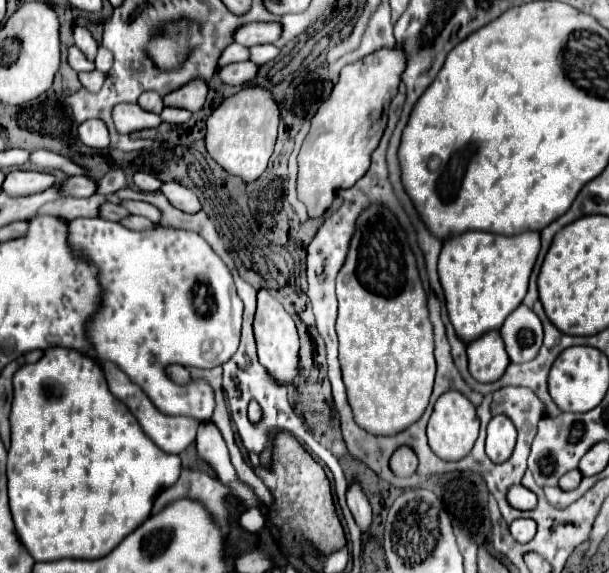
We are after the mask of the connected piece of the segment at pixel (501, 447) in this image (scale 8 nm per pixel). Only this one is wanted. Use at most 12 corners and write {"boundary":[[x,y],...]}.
{"boundary":[[507,416],[487,426],[487,456],[505,462],[517,440]]}

